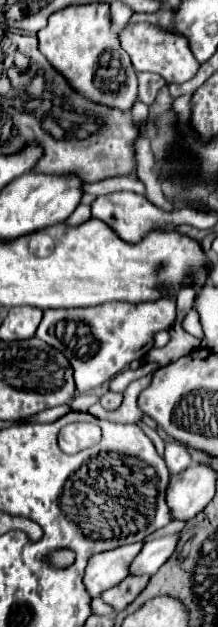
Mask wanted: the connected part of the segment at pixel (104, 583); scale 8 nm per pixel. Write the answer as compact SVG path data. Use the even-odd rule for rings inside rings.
M142 543L116 547L112 551L96 553L90 557L84 573L84 587L90 597L100 597L106 589L114 587L128 577L128 565L136 557Z

